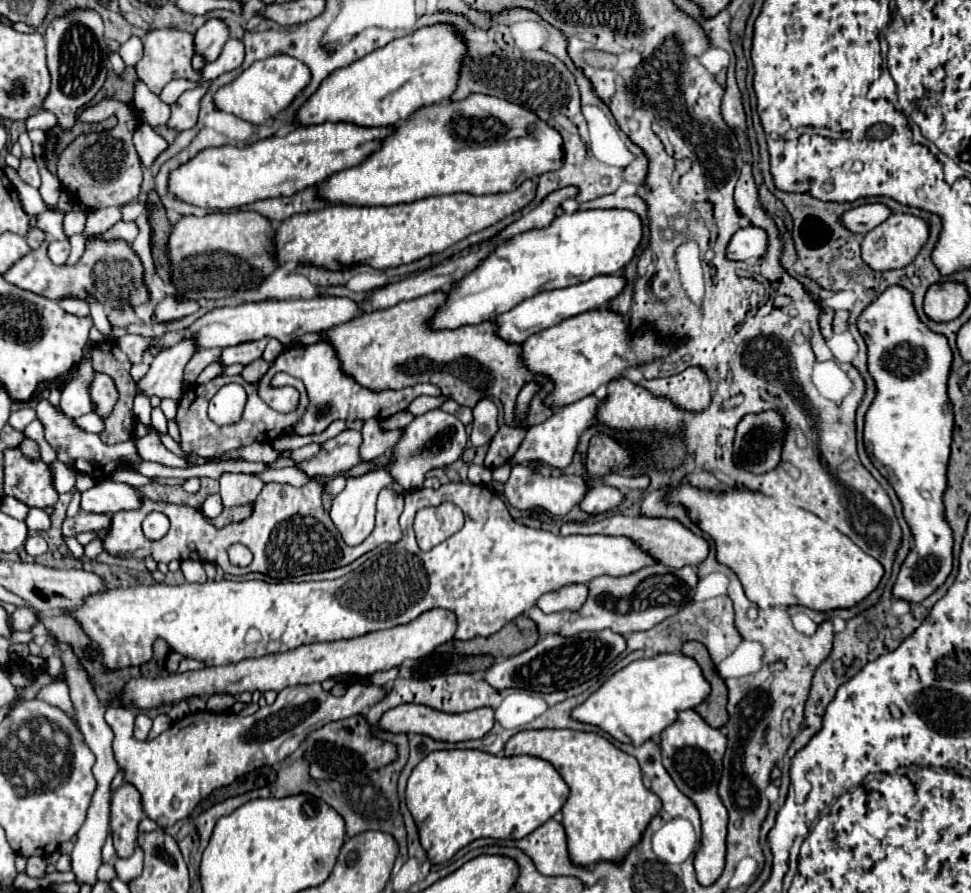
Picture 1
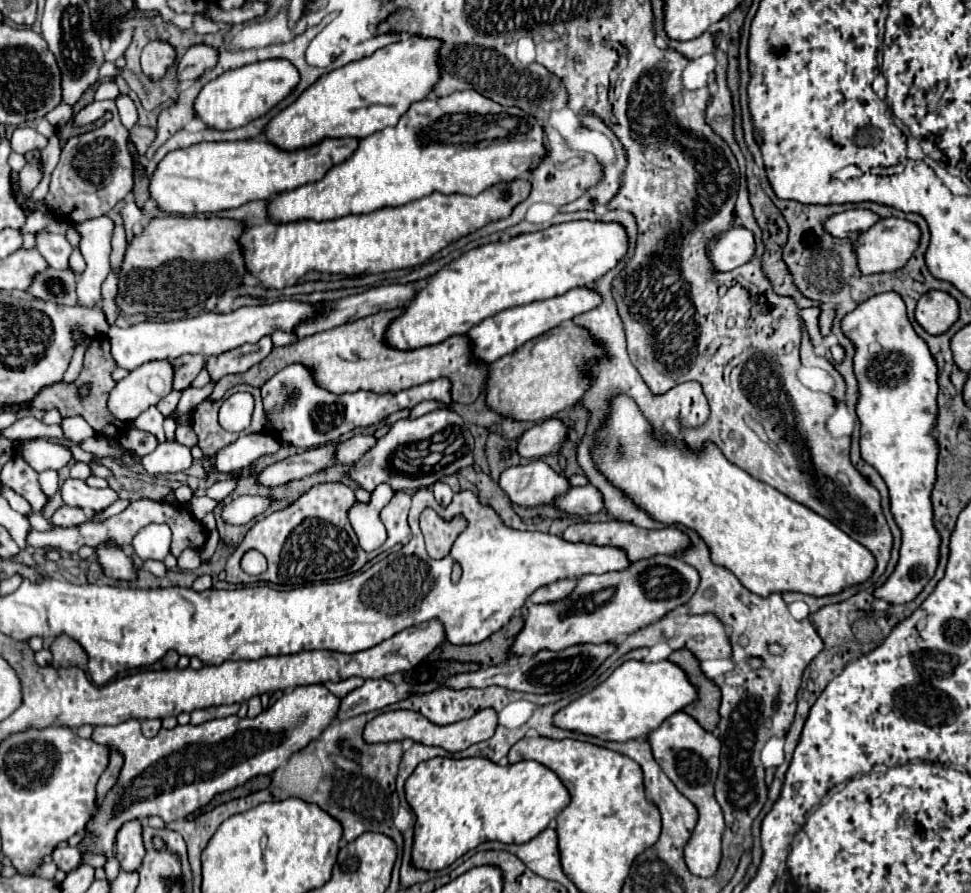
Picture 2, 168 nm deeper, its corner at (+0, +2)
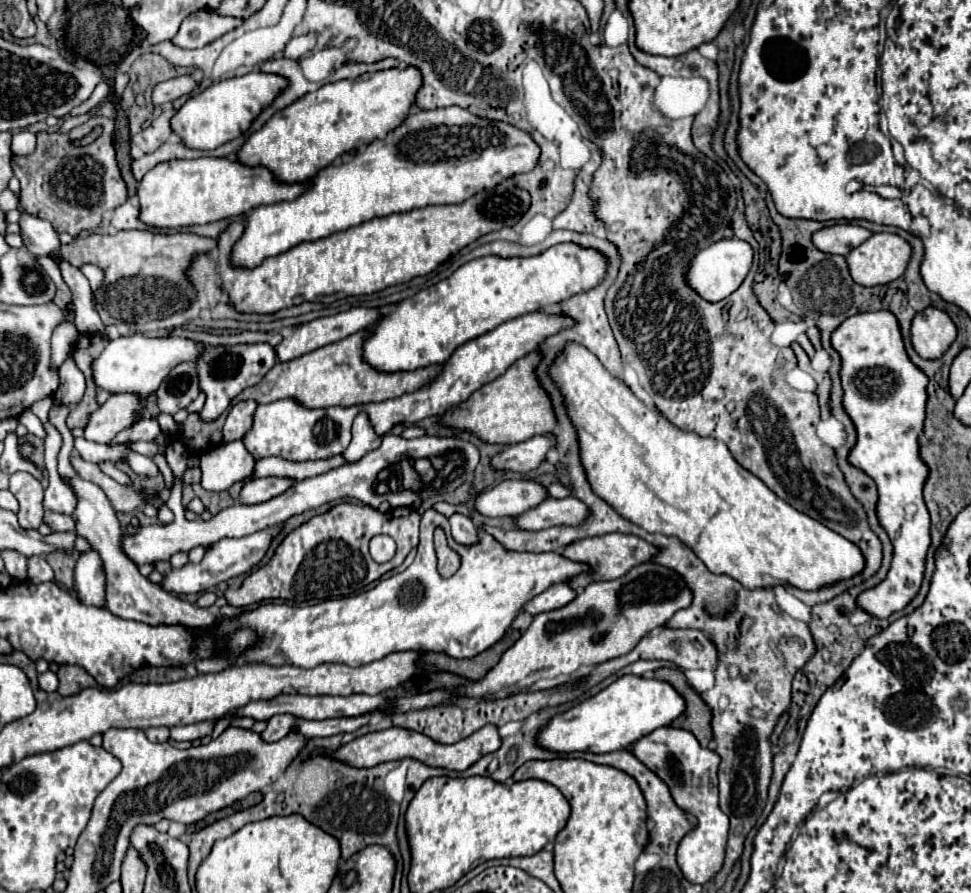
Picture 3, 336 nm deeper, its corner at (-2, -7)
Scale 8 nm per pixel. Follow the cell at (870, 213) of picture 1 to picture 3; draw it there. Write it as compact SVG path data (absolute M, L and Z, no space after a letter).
M835 224L813 234L813 242L819 250L829 254L847 256L853 248L863 244L871 232L857 224Z

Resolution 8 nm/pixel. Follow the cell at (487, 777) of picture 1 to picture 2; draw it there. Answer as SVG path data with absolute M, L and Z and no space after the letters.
M485 757L423 761L405 783L405 793L417 817L411 863L425 871L449 867L483 841L527 843L545 831L569 803L569 791L545 765L521 761L503 767Z

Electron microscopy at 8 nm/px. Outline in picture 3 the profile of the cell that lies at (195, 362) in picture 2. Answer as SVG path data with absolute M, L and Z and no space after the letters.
M183 362L175 366L169 376L161 382L157 396L159 396L159 410L165 414L175 414L181 408L187 408L199 394L199 374L197 366L191 362Z

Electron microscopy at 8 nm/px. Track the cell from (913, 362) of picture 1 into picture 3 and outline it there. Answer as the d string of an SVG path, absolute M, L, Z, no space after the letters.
M889 310L863 312L863 314L855 314L855 316L847 318L847 320L835 330L835 334L831 334L831 344L833 344L833 348L835 348L835 350L839 352L839 356L841 356L841 382L843 382L843 390L845 390L845 394L843 394L843 406L845 406L847 414L851 416L851 420L855 422L855 428L857 428L857 444L855 444L853 450L851 450L851 464L853 464L853 466L859 466L863 472L871 474L871 478L875 480L875 484L877 484L877 488L879 488L879 506L877 506L879 522L881 522L881 526L887 530L887 534L889 534L889 538L891 538L891 542L893 542L893 562L891 562L891 570L889 570L887 578L885 578L879 586L875 586L875 588L865 590L863 594L859 594L857 602L859 602L859 606L861 606L865 612L869 612L869 614L873 614L873 616L877 616L877 618L889 618L893 612L903 610L903 608L917 596L917 592L919 592L919 588L921 588L921 582L923 582L923 576L925 576L925 556L927 556L927 550L929 550L929 546L931 546L931 536L929 536L929 512L927 512L927 506L925 506L925 502L923 502L923 486L925 486L925 482L927 482L927 478L929 478L929 468L927 468L927 464L925 464L925 462L921 460L921 456L919 456L919 436L923 434L929 378L927 378L927 374L925 374L923 370L919 370L919 368L909 360L909 356L907 356L907 352L905 352L905 346L903 346L903 336L901 336L899 322L897 322L895 314L889 312Z

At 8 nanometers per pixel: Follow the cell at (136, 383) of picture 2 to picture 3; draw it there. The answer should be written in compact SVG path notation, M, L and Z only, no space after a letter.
M135 392L113 394L109 398L109 406L101 406L99 410L95 410L95 414L91 414L91 420L85 428L85 438L99 444L107 444L115 438L117 432L131 426L137 420L137 414L147 414L149 408L153 410L155 404L157 394L147 396L145 406L143 398Z

